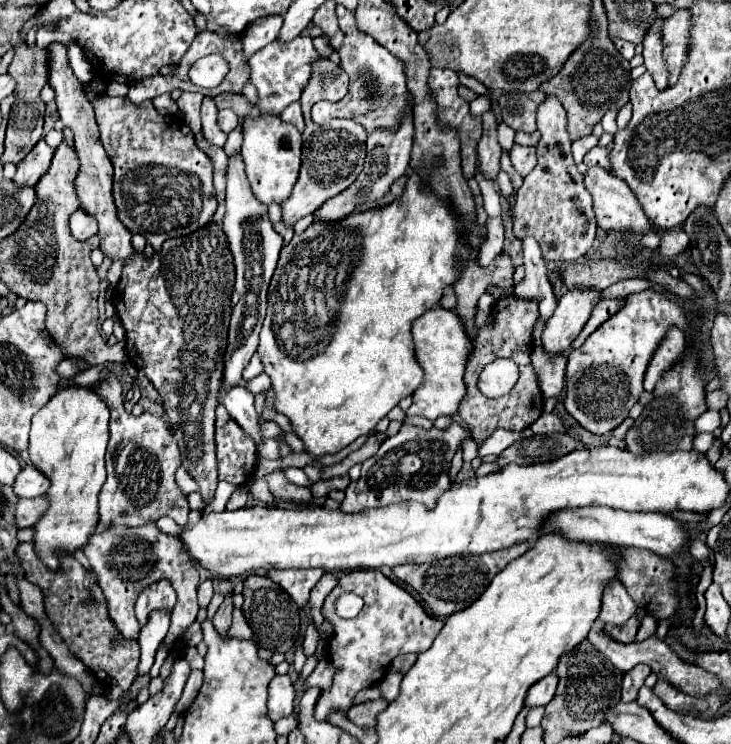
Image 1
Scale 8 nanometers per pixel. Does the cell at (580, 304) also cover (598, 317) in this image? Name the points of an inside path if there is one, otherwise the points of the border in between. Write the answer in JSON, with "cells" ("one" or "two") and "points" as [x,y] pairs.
{"cells":"two","points":[[571,346],[572,341],[576,339],[584,325],[588,322],[594,307],[602,299]]}

